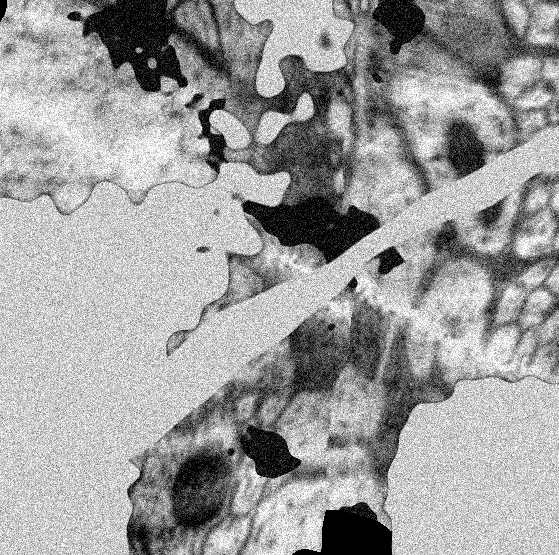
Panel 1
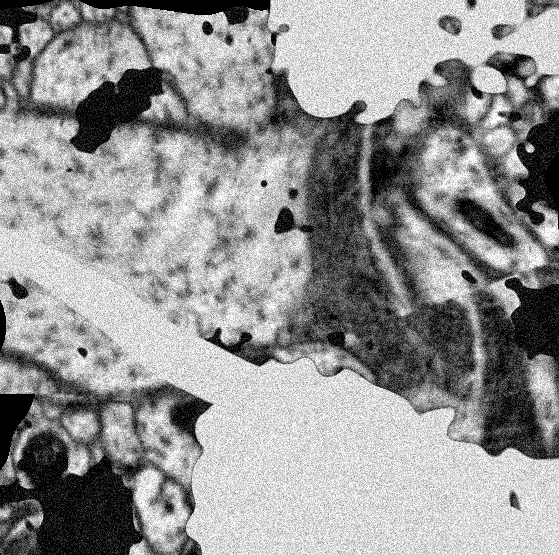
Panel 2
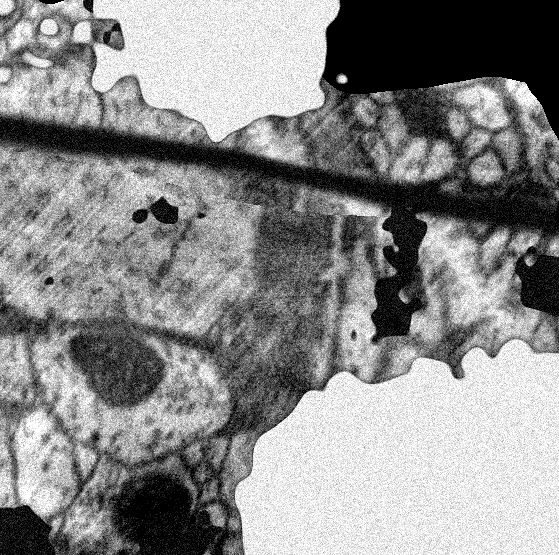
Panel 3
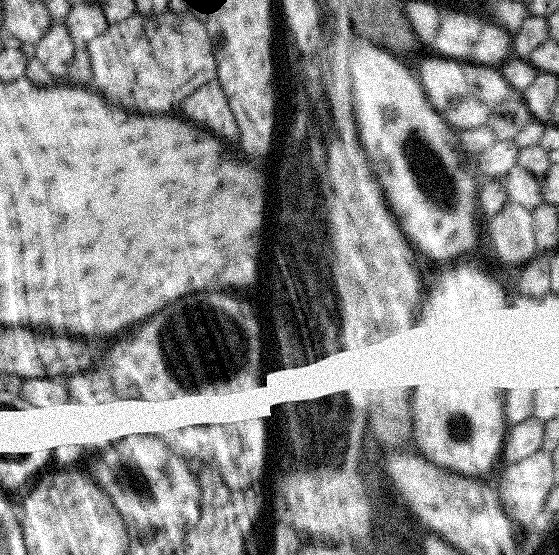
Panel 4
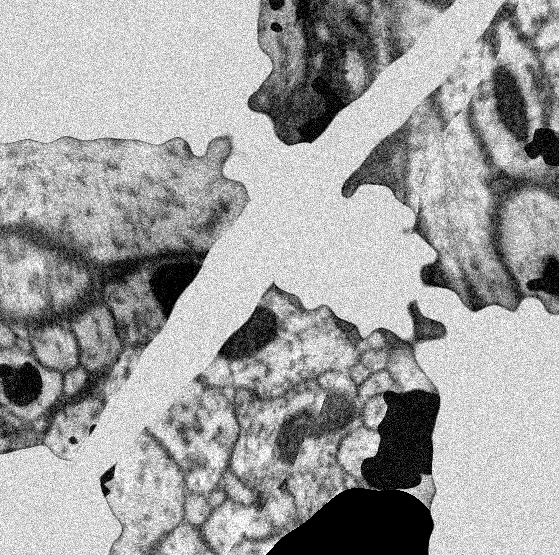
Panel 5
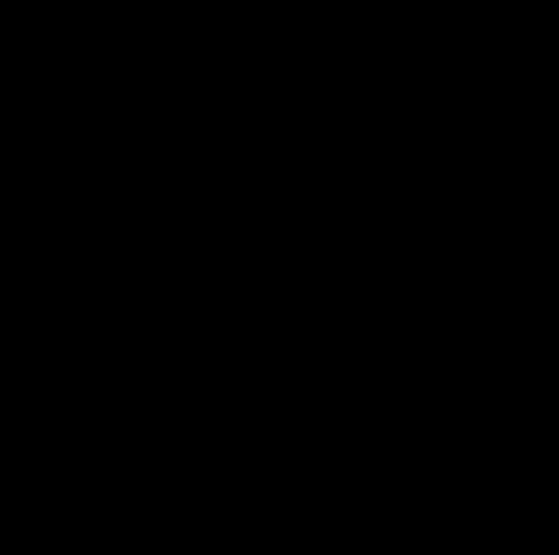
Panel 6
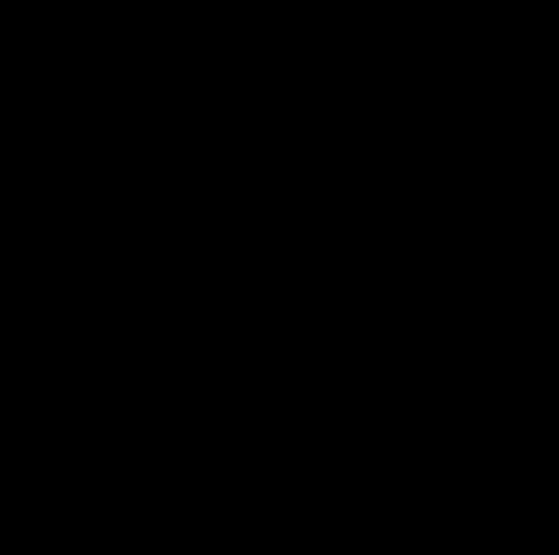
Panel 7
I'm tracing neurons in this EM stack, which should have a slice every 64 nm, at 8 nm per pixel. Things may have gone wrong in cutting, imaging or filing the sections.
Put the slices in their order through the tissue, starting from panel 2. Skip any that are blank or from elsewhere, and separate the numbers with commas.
2, 3, 1, 5, 4

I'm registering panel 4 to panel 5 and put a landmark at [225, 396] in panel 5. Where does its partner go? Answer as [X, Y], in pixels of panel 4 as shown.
[192, 471]

